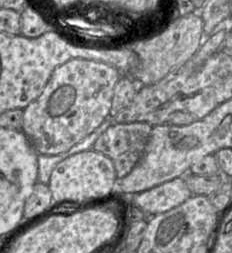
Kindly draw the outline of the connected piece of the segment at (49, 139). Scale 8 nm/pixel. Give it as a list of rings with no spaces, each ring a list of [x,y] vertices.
[[[74,58],[52,72],[42,93],[23,109],[22,131],[38,154],[68,151],[110,116],[114,87],[122,74],[100,61]]]

